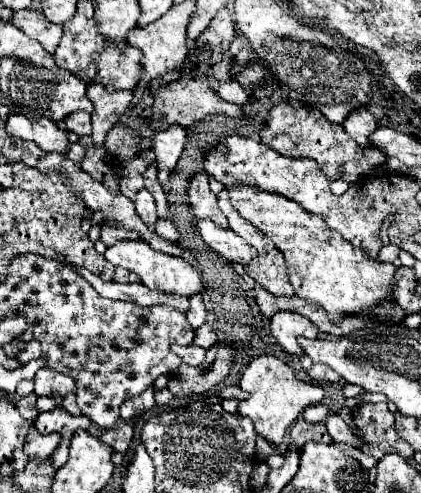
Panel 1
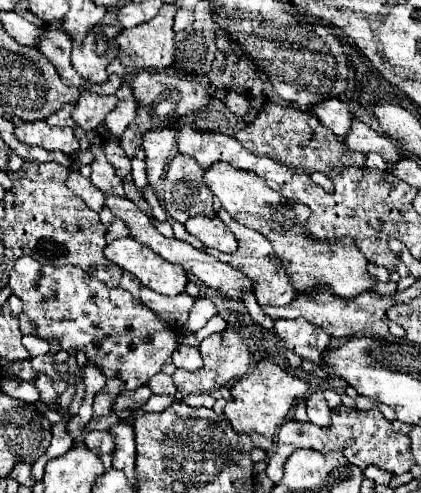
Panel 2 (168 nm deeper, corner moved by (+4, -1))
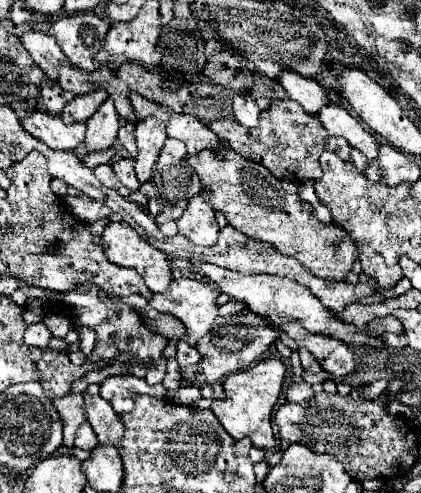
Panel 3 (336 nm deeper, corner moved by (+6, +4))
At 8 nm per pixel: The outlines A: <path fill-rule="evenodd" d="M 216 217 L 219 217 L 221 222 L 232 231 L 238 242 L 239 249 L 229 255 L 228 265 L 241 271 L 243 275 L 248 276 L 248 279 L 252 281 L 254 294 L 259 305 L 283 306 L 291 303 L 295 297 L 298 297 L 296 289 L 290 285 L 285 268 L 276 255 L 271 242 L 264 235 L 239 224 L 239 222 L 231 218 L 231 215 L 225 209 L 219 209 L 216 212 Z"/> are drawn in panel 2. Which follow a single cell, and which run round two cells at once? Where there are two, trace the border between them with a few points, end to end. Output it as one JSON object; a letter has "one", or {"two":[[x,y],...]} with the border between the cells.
{"A":"one"}

